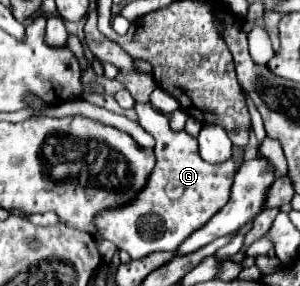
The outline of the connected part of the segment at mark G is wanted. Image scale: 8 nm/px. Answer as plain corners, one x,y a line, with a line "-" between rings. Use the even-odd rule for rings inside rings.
136,104
138,122
156,138
156,168
148,178
148,186
128,206
120,210
108,210
96,218
100,228
100,240
114,242
120,250
126,250
130,258
144,258
144,254
158,250
178,250
178,246
198,228
202,228
230,198
232,176
236,166
232,160
222,164
208,164
198,154
198,142
186,130
174,132
168,126
168,118
158,114
152,104
-
230,166
230,176
216,180
216,168

